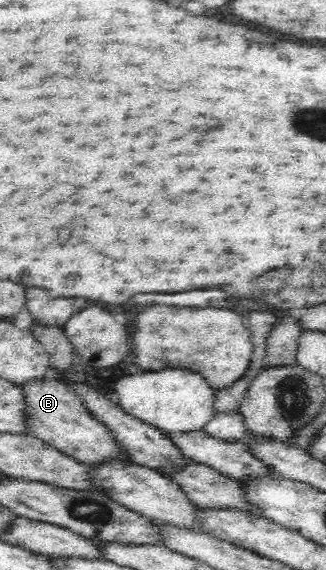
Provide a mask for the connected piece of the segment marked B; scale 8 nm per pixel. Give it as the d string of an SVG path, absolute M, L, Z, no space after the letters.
M41 379L38 381L25 381L20 387L23 402L25 402L24 414L27 416L23 420L25 434L39 438L51 448L60 450L63 454L74 458L77 462L81 462L84 465L101 464L105 460L115 460L115 458L130 462L129 458L121 453L115 437L111 437L110 431L89 415L89 412L83 407L83 401L79 399L79 395L73 393L69 385L56 379Z

